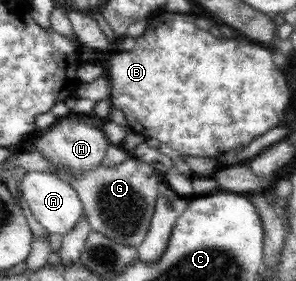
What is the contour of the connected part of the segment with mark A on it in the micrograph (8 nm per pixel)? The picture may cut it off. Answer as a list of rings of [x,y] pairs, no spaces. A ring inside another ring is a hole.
[[[26,172],[20,183],[20,190],[32,215],[49,235],[54,235],[54,233],[68,234],[77,225],[78,219],[81,218],[83,205],[78,192],[70,184],[66,184],[51,173]]]

